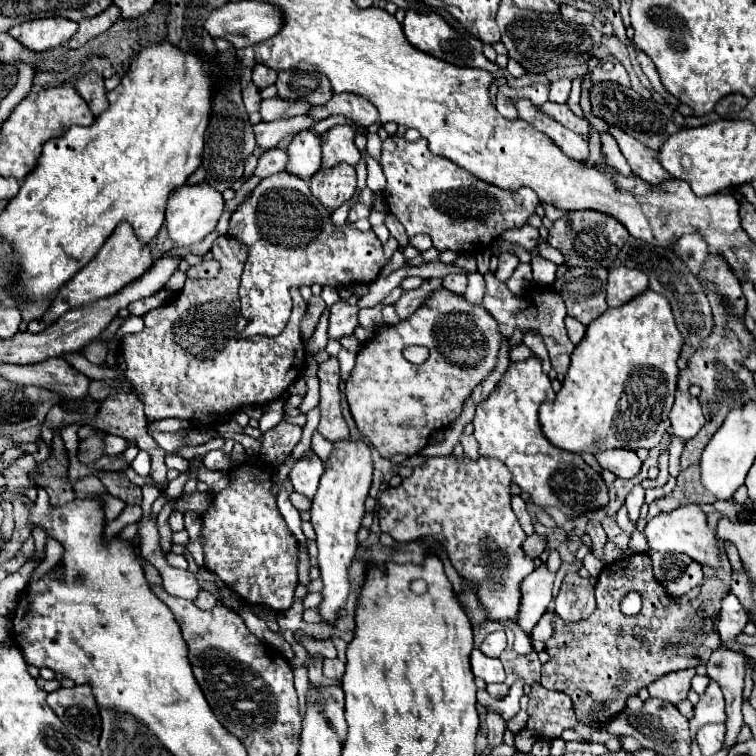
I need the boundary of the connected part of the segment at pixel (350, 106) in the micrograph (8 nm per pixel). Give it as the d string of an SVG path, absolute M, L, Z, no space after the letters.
M352 93L332 95L332 99L326 105L310 107L310 111L306 113L306 117L310 117L312 121L322 121L330 115L344 115L364 129L378 121L378 109L364 97L358 97Z

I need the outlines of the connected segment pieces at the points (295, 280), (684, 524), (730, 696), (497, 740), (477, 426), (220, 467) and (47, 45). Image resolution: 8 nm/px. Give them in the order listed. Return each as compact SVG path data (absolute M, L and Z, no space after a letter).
M280 171L260 181L252 195L232 213L228 237L248 247L248 259L240 283L242 315L244 319L248 319L248 331L244 331L244 335L278 337L282 333L292 311L292 299L288 291L290 287L300 289L302 285L314 283L322 287L350 287L356 283L372 283L380 275L380 269L388 263L388 259L382 253L382 243L378 241L372 229L360 231L354 225L336 227L332 223L332 213L328 213L328 209L324 209L324 205L320 205L320 201L312 197L308 181L288 171Z
M686 505L680 509L674 509L670 513L660 513L652 521L648 521L644 531L650 549L654 551L680 551L692 557L702 567L720 567L720 541L716 537L716 529L712 529L706 523L706 513L698 505Z
M716 649L708 659L708 677L720 683L726 699L726 741L724 749L736 745L742 727L742 689L744 689L744 655L728 649Z
M488 713L486 725L488 725L488 745L490 745L490 749L502 745L502 735L504 735L504 729L506 729L506 721L496 713Z
M530 357L524 363L510 363L498 387L476 407L472 425L478 453L500 459L512 473L512 481L542 509L556 507L574 519L586 511L606 507L610 497L602 475L578 453L558 449L546 441L538 423L538 407L546 399L554 399L554 391L548 375L542 371L540 359Z
M220 449L208 451L204 455L204 465L206 465L206 469L212 469L212 471L226 471L228 465L230 465L230 457L224 455Z
M52 17L52 19L34 19L16 25L8 33L12 33L12 37L16 37L28 49L40 53L58 47L62 41L68 41L76 33L76 29L78 29L76 21Z

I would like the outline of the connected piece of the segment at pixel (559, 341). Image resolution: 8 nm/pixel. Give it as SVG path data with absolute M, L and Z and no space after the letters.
M486 273L486 293L484 293L484 309L498 321L500 333L504 337L512 337L512 333L516 329L520 329L522 333L538 333L550 353L550 361L552 361L552 369L560 375L564 375L568 371L570 365L570 355L574 351L574 343L568 339L566 329L564 329L564 317L566 317L566 307L564 307L564 299L546 287L536 287L532 289L530 295L514 295L506 283L500 283L494 273Z

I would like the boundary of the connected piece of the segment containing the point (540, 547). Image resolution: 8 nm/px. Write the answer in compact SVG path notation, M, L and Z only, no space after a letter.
M538 533L526 537L526 541L524 541L524 553L526 553L530 559L540 557L540 553L544 551L544 547L546 547L546 537L542 537L542 535L538 535Z

